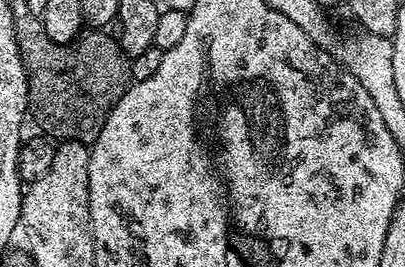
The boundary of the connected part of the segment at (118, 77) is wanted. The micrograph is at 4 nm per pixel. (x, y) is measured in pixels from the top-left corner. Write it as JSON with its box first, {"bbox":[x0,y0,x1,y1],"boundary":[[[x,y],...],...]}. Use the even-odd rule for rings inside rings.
{"bbox":[18,30,131,145],"boundary":[[[85,30],[66,44],[51,42],[51,38],[43,34],[18,35],[19,54],[22,56],[29,87],[28,111],[38,125],[55,124],[55,114],[60,108],[93,108],[97,121],[90,126],[89,136],[85,132],[76,133],[75,139],[88,145],[90,141],[99,138],[99,130],[103,130],[111,110],[119,98],[123,98],[131,83],[130,57],[121,48],[120,39],[109,34],[105,30]]]}

